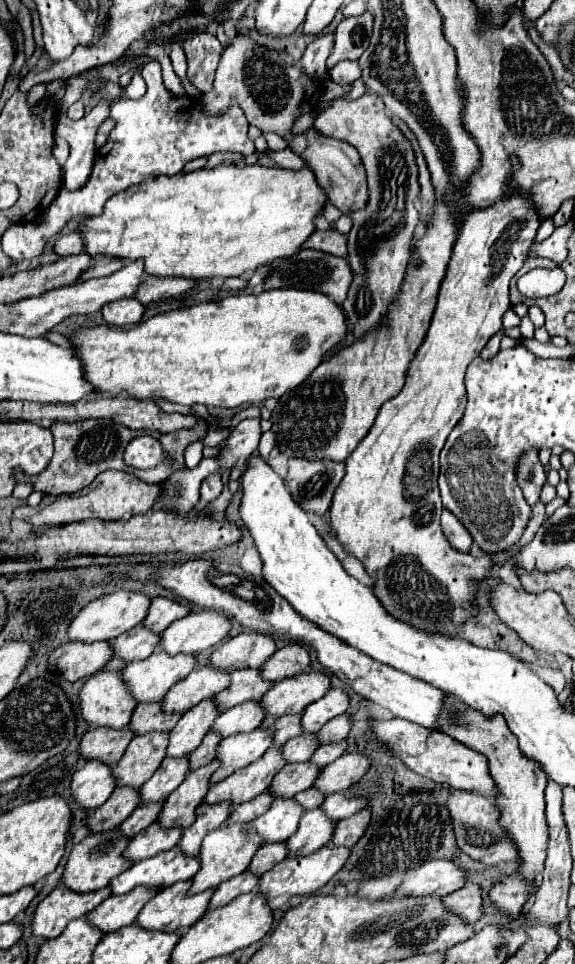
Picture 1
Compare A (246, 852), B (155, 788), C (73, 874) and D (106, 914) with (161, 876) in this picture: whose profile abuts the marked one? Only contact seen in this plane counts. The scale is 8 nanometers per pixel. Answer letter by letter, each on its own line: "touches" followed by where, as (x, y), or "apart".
A: touches (198, 868)
B: apart
C: touches (118, 874)
D: touches (134, 888)

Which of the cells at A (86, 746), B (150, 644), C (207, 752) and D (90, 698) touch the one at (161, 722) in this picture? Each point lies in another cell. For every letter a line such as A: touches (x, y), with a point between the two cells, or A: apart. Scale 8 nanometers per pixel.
A: touches (131, 730)
B: apart
C: apart
D: touches (131, 715)

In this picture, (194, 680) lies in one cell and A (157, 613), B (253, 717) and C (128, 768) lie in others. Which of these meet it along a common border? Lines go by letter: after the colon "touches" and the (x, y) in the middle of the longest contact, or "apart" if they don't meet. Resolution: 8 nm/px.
A: apart
B: apart
C: apart

